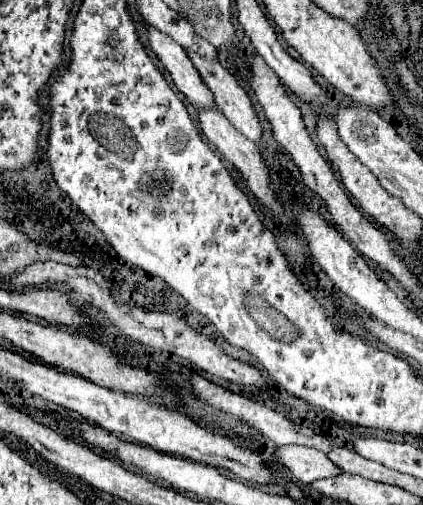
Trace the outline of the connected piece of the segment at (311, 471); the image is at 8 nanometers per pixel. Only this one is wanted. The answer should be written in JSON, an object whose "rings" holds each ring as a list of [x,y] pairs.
{"rings":[[[280,445],[274,451],[272,465],[294,477],[296,483],[308,485],[322,477],[336,477],[340,467],[336,467],[322,451],[300,447],[300,445]]]}

